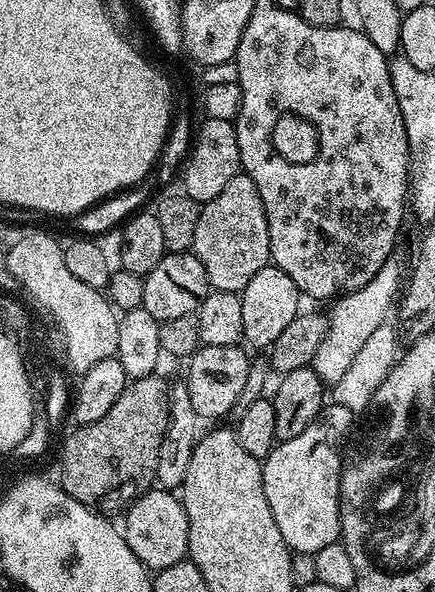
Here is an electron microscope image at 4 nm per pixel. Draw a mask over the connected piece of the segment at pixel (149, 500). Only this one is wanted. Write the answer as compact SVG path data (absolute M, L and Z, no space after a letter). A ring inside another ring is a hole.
M151 488L125 507L125 514L126 523L121 523L121 532L126 537L128 548L132 548L136 560L146 565L147 570L157 572L187 557L188 516L177 493Z

